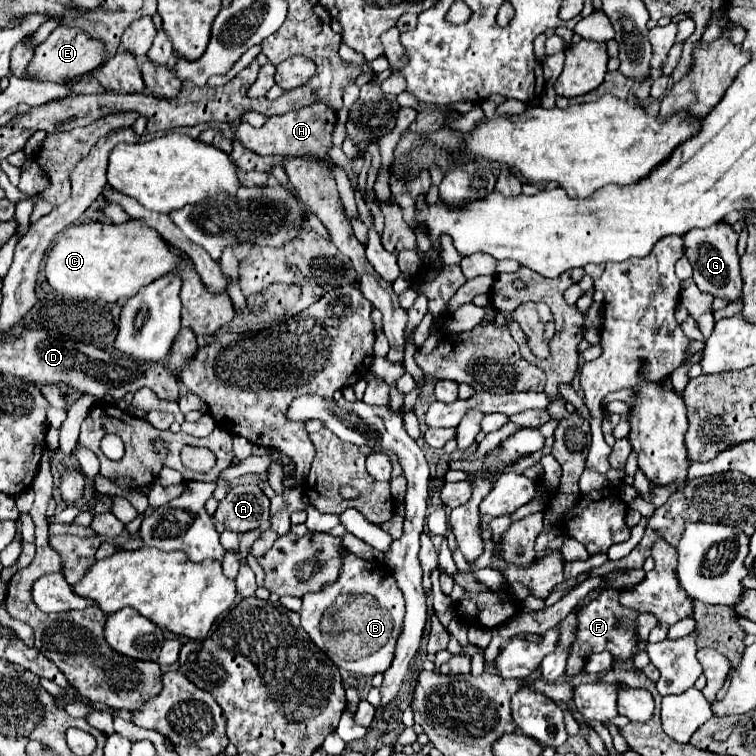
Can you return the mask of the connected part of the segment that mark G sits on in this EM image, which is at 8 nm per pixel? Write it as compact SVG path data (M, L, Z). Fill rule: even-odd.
M722 221L706 229L692 229L690 233L682 235L682 241L684 241L684 255L694 267L694 283L698 285L698 289L728 301L734 301L742 295L742 277L736 253L738 233L732 229L730 223Z

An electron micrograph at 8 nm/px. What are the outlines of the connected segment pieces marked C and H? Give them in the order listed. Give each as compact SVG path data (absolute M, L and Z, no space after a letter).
M130 219L120 225L96 221L96 223L68 227L58 235L56 245L50 249L50 253L46 257L46 279L48 279L50 287L58 293L64 293L70 297L80 297L82 300L92 302L116 303L122 299L130 299L132 295L138 293L140 287L156 281L158 277L174 273L180 263L182 263L182 257L176 251L172 251L170 245L166 243L166 239L158 231L148 227L144 221Z
M312 103L304 109L290 111L286 115L272 115L268 121L256 129L248 123L240 123L236 139L258 155L276 157L318 157L318 161L328 161L328 151L332 147L332 131L336 125L336 111L324 103Z

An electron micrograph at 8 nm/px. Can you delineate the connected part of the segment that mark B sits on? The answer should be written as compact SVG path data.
M344 553L338 581L318 593L306 593L302 597L300 623L310 639L332 657L340 669L346 669L350 675L372 677L390 667L404 613L404 597L394 575L380 563Z

